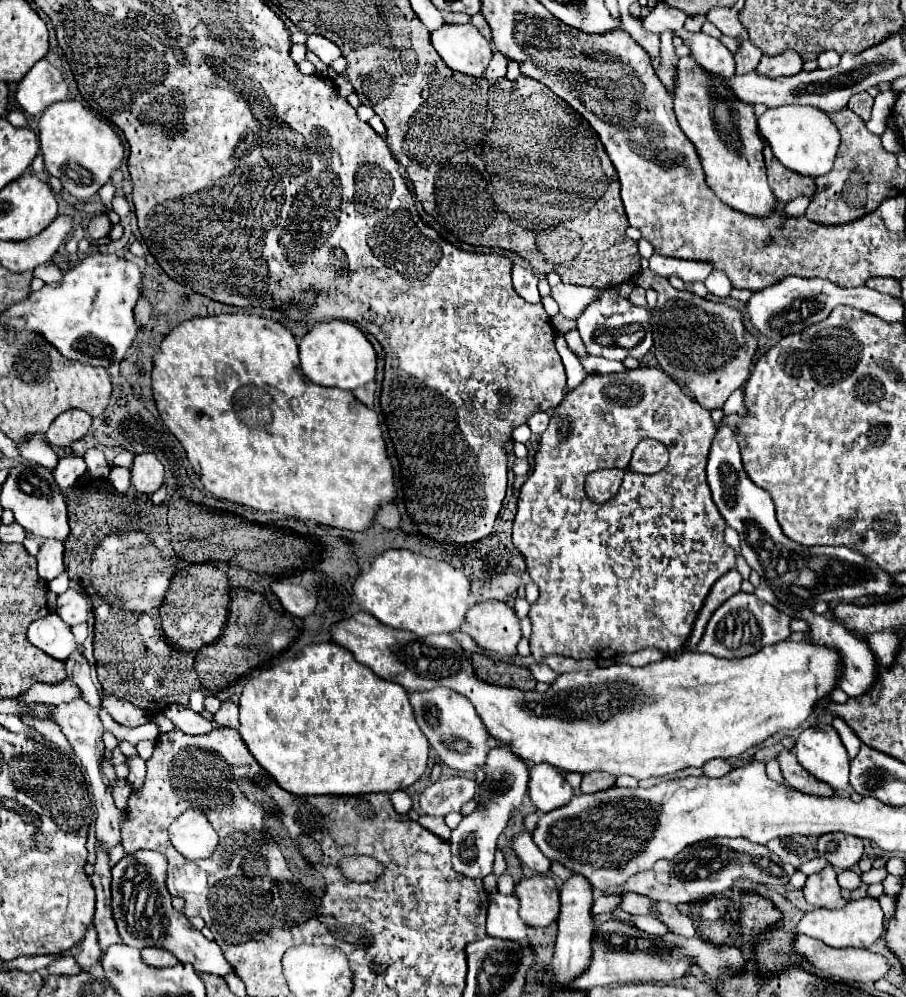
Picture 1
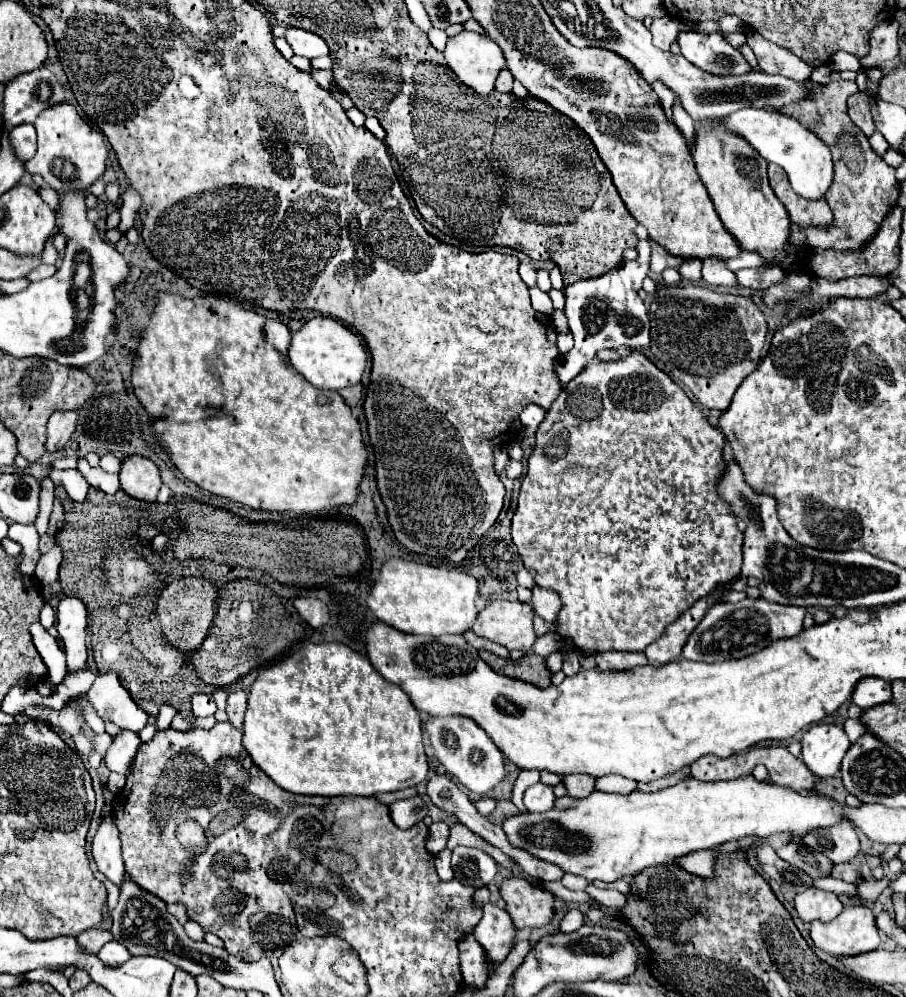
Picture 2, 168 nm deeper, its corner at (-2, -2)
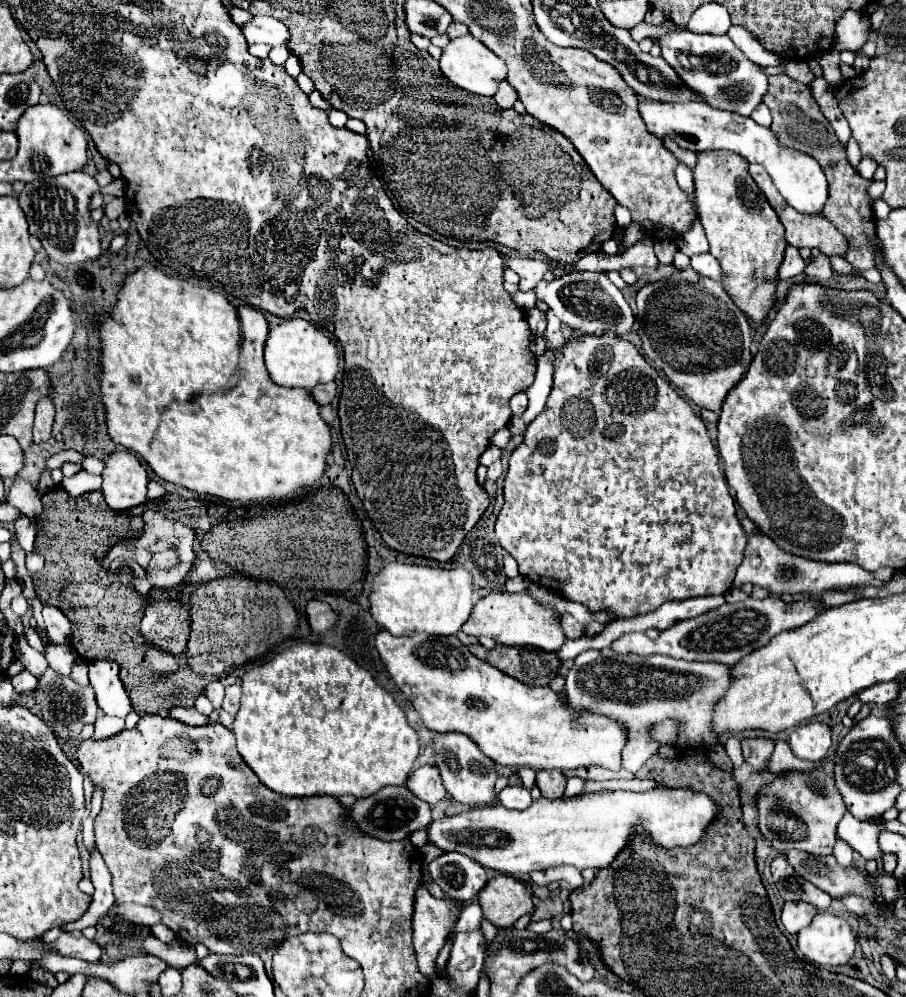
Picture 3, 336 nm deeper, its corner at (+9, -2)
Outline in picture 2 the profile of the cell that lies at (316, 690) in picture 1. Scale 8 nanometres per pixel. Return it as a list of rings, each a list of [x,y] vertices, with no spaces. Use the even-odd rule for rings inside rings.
[[[310,643],[296,653],[288,655],[280,663],[264,669],[258,679],[252,683],[250,695],[248,695],[248,709],[244,717],[244,739],[242,745],[250,753],[252,761],[284,791],[290,793],[300,793],[300,795],[322,795],[322,797],[336,797],[336,795],[362,795],[362,797],[372,797],[376,793],[390,793],[390,791],[402,791],[406,787],[414,787],[420,781],[426,779],[428,775],[428,761],[424,753],[424,743],[422,743],[422,719],[416,707],[412,707],[412,701],[408,695],[394,683],[386,681],[374,667],[372,663],[352,651],[350,647],[342,643]]]

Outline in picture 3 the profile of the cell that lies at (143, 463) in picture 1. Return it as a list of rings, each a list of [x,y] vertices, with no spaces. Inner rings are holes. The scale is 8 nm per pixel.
[[[133,453],[109,455],[103,469],[103,495],[111,509],[123,511],[147,501],[147,471]]]

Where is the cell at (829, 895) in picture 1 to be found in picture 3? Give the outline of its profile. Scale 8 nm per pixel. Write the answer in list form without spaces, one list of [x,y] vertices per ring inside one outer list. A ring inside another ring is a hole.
[[[787,901],[785,907],[783,907],[781,921],[783,921],[785,929],[795,935],[795,933],[799,933],[803,927],[807,927],[817,913],[819,913],[817,907],[813,907],[813,905],[809,905],[809,903]]]

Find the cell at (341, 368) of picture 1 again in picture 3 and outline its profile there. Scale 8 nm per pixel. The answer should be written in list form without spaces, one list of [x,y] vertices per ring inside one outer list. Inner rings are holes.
[[[287,319],[277,327],[271,327],[271,333],[265,343],[265,365],[271,379],[283,387],[303,387],[311,391],[321,383],[335,381],[339,373],[339,347],[337,343],[313,323],[305,319]]]

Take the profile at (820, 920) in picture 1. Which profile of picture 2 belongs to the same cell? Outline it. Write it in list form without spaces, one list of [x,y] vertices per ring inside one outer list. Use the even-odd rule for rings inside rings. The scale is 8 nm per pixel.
[[[860,903],[844,907],[830,923],[814,921],[810,937],[818,949],[836,957],[868,953],[880,943],[872,909]]]

